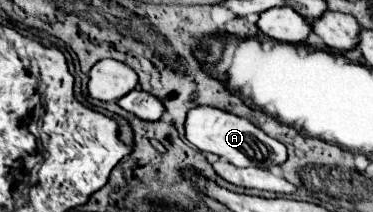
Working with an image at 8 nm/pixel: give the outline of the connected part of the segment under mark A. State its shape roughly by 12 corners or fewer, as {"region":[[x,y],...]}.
{"region":[[211,106],[189,110],[185,138],[233,166],[271,168],[287,148]]}

